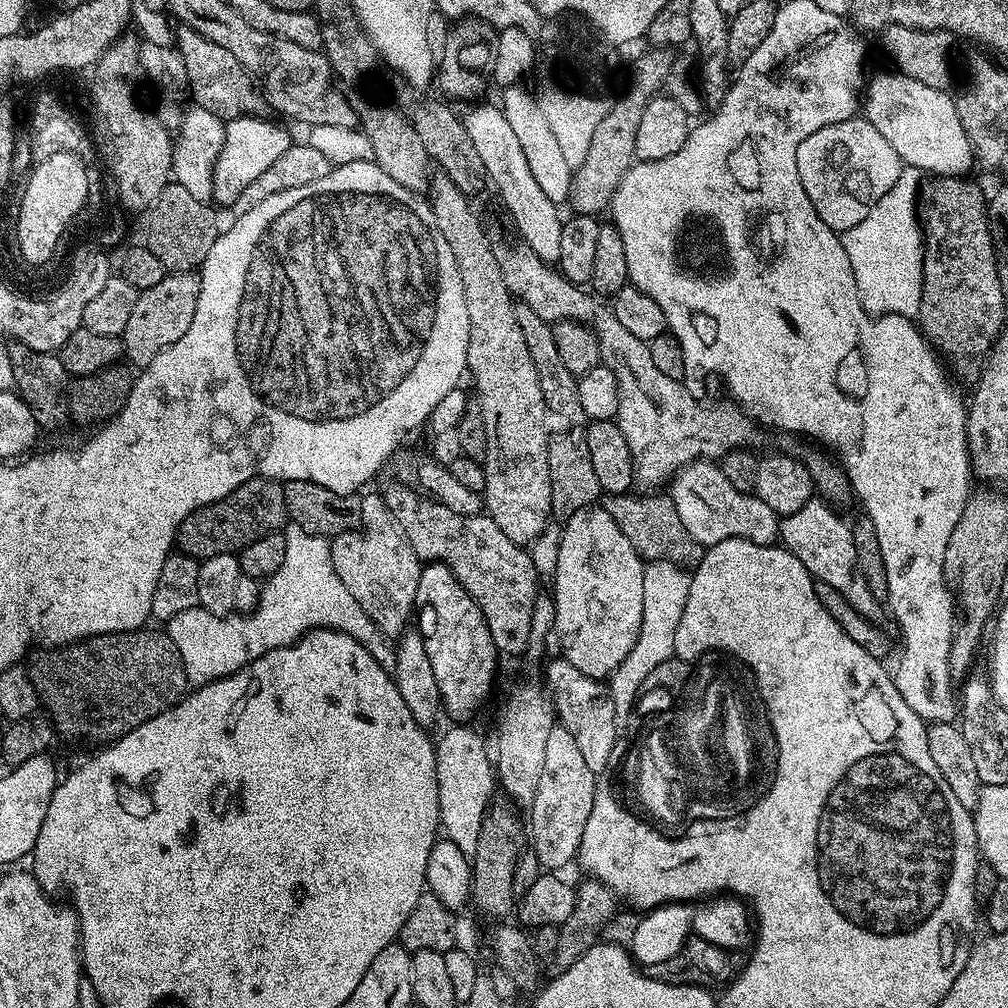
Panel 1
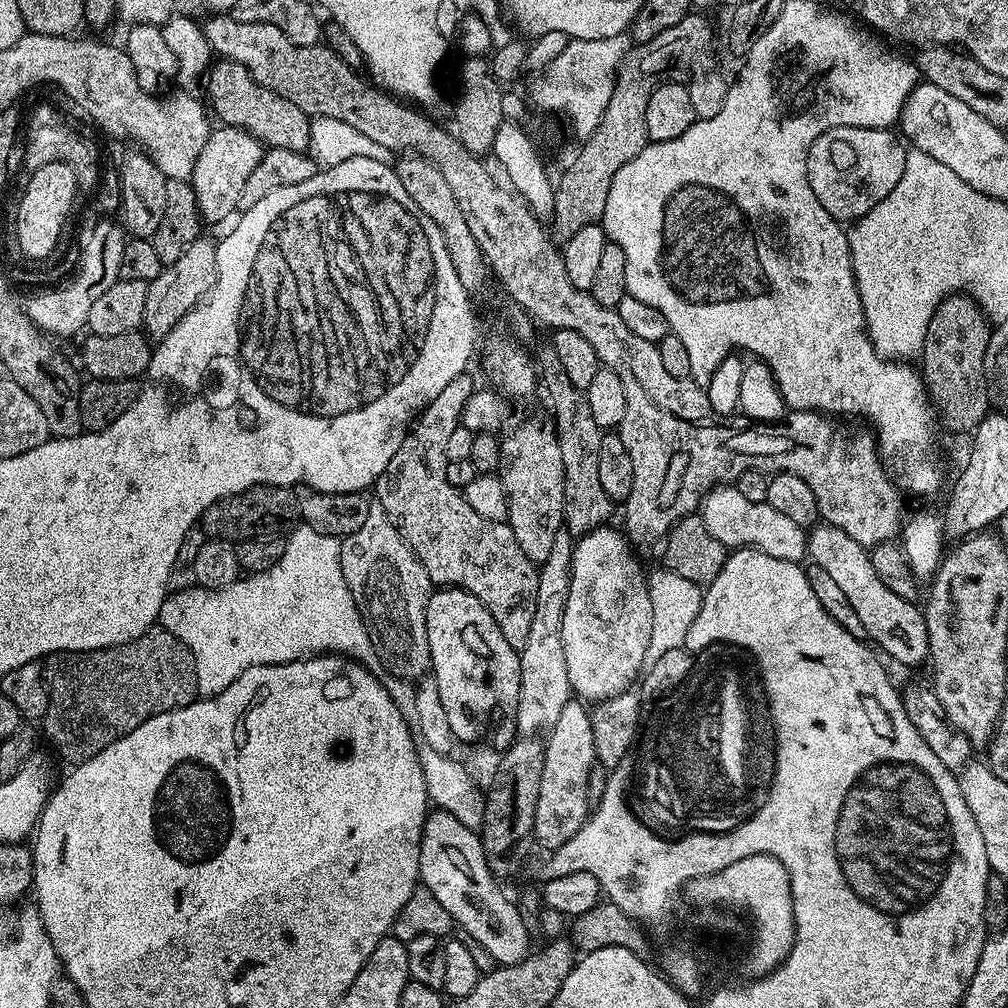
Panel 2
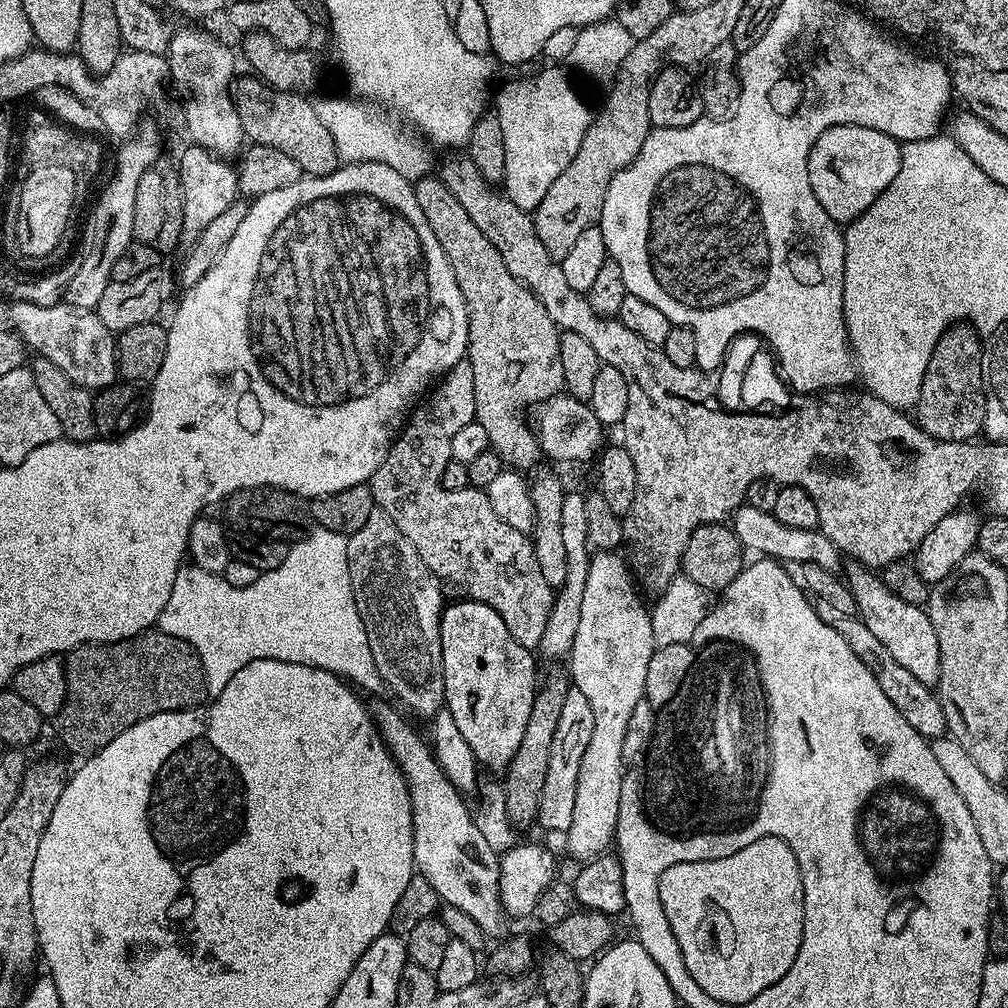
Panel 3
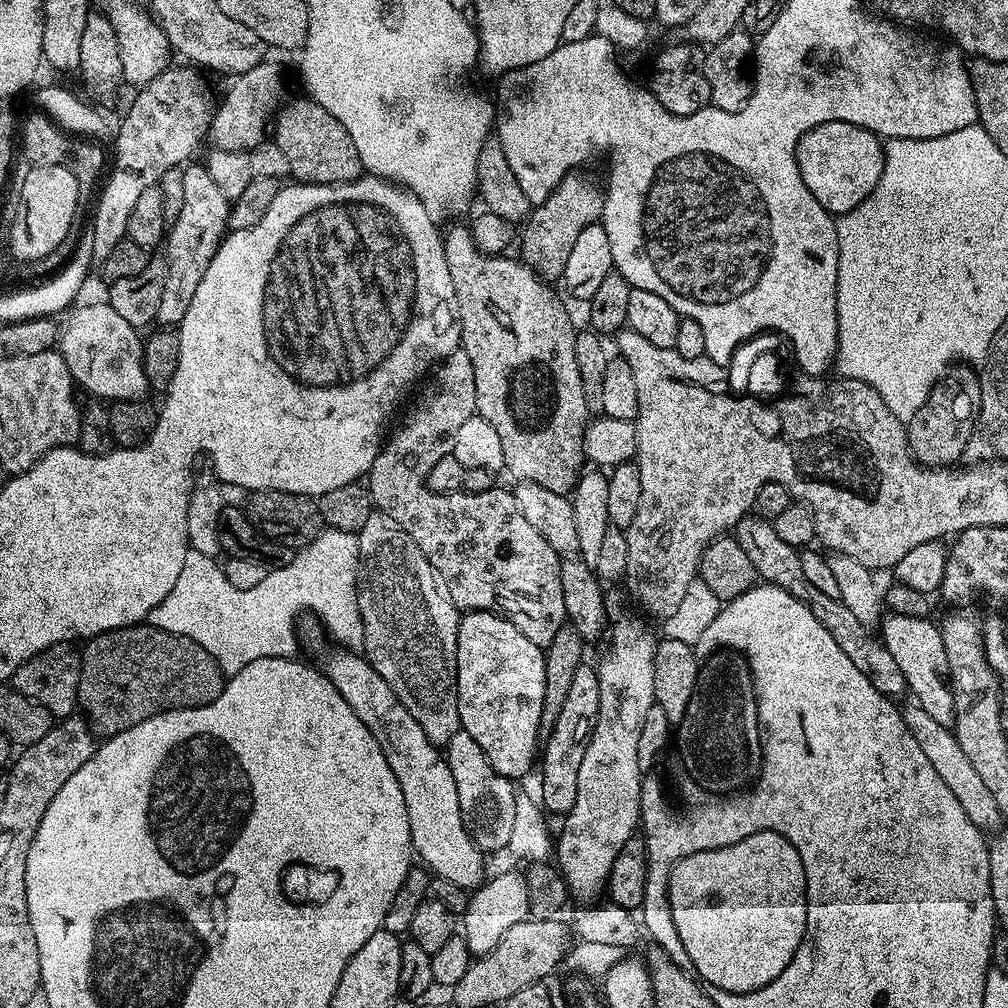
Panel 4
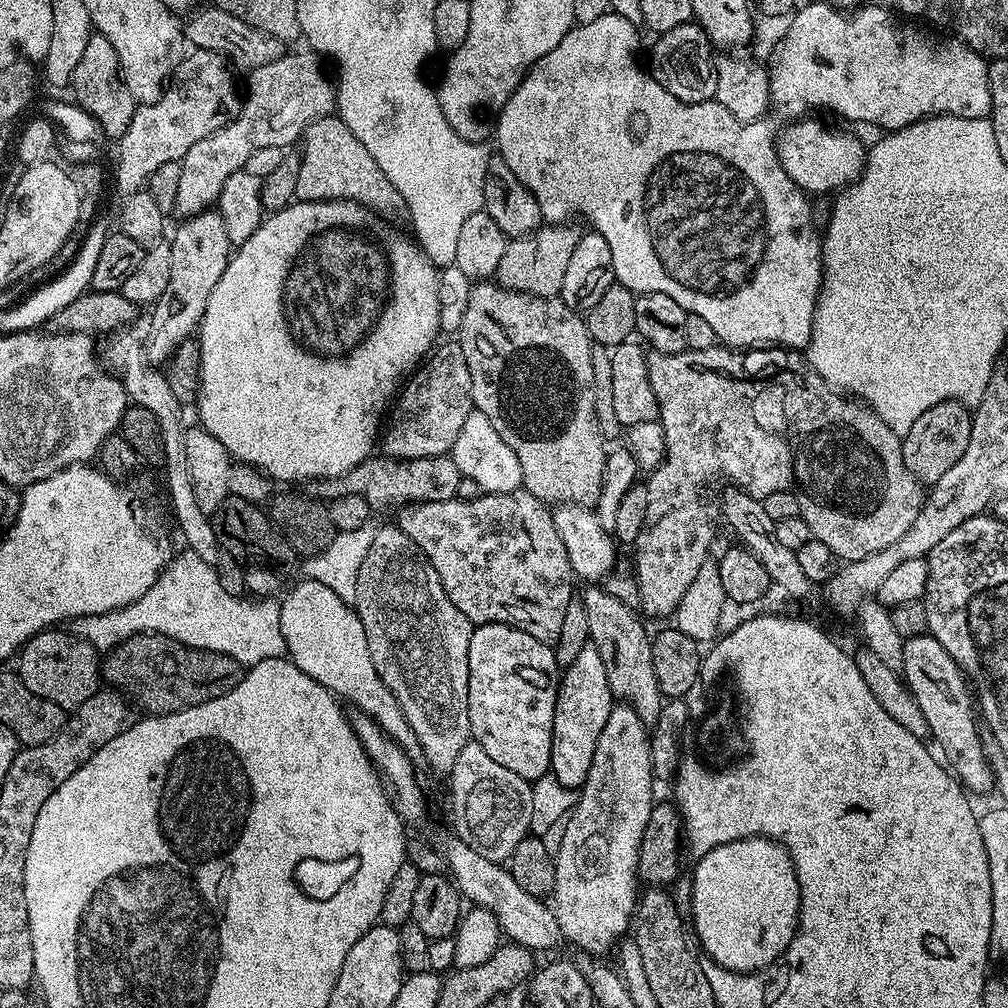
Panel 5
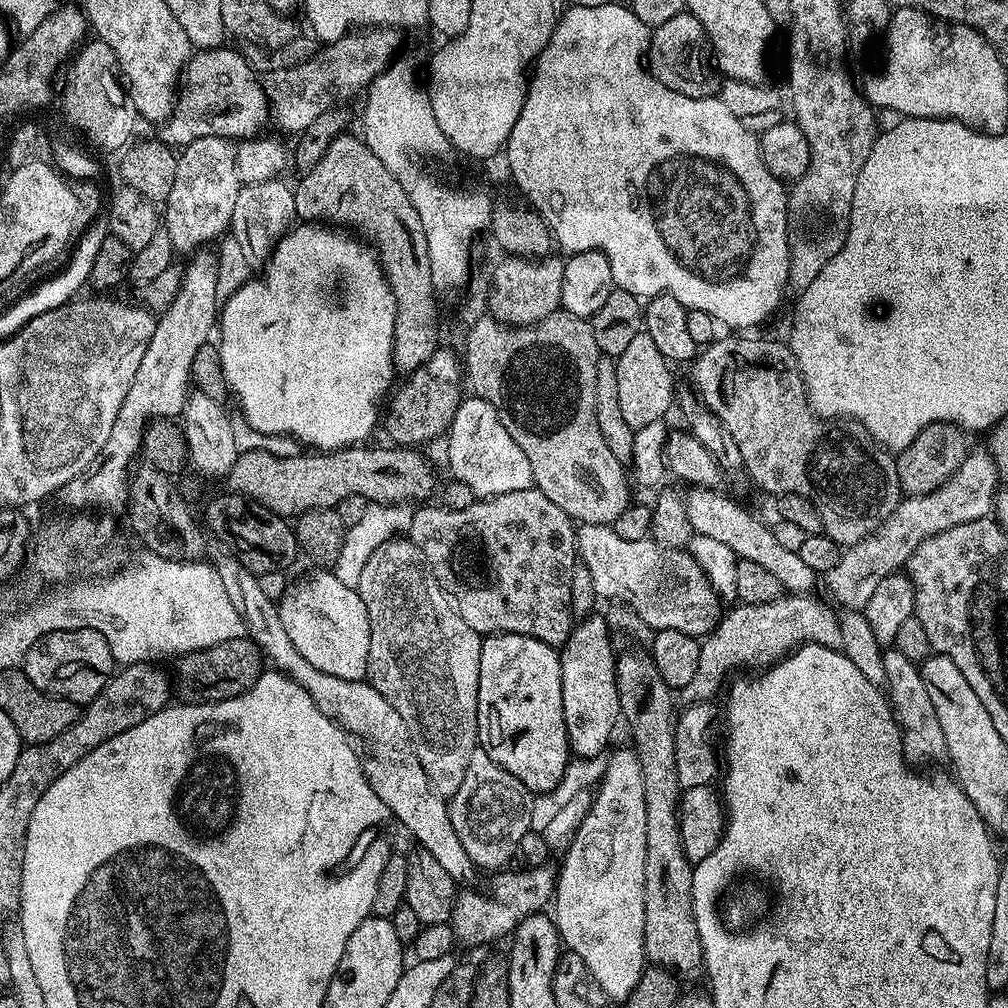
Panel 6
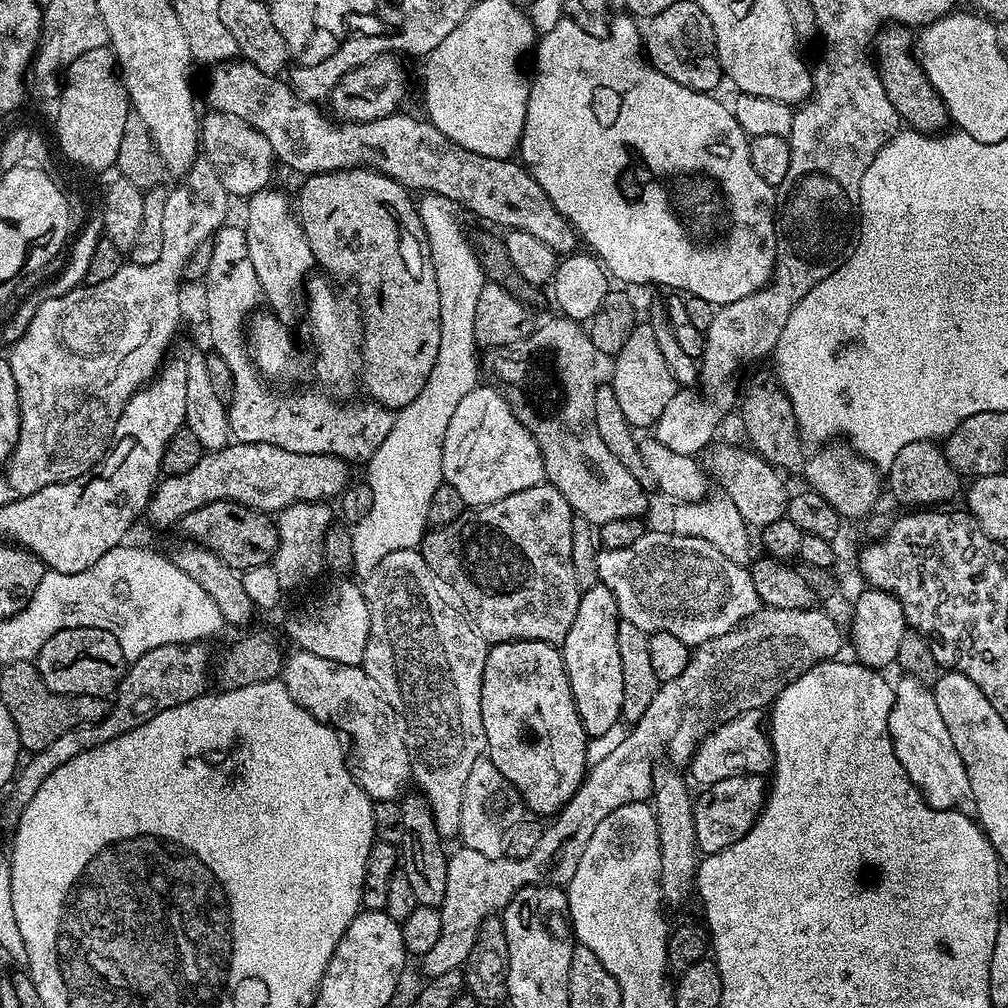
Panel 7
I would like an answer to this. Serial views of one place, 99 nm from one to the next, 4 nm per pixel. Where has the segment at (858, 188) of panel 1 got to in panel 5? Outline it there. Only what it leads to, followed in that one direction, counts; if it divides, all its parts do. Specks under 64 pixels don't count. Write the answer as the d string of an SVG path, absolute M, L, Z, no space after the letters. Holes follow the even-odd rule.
M793 119L792 125L777 135L778 162L782 162L782 170L786 170L786 174L790 174L793 182L804 189L805 193L835 193L854 183L864 172L866 144L848 132L835 132L822 121L812 119Z

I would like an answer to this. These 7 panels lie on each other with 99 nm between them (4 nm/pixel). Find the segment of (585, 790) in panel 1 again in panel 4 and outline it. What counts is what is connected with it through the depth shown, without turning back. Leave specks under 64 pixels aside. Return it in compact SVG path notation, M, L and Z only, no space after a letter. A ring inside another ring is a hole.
M581 666L574 673L574 682L570 685L570 695L566 697L566 703L562 706L562 714L558 714L558 722L554 722L552 733L542 744L542 759L538 764L538 772L540 768L540 776L544 781L540 784L539 799L549 813L566 814L574 806L574 798L578 798L578 769L582 767L582 754L586 754L588 739L592 737L597 718L596 670L592 666Z

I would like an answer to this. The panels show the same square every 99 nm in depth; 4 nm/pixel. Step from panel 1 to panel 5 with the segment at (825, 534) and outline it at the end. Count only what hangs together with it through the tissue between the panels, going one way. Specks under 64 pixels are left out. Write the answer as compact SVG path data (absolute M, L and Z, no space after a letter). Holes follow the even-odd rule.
M927 634L907 637L904 641L902 680L929 724L931 739L940 743L945 756L943 759L950 765L956 779L969 793L991 793L994 788L993 776L984 754L982 736L976 733L978 716L974 711L974 696L969 681L954 658L946 654L942 642Z

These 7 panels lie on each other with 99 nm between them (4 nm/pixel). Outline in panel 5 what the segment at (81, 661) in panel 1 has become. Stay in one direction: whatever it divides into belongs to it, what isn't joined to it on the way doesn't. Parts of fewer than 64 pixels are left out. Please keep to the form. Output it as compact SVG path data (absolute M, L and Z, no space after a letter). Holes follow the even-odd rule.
M141 632L124 640L107 653L102 664L103 679L107 683L109 680L113 689L127 694L133 705L141 704L145 713L154 716L210 702L234 690L244 673L245 669L226 654L191 648L157 632Z

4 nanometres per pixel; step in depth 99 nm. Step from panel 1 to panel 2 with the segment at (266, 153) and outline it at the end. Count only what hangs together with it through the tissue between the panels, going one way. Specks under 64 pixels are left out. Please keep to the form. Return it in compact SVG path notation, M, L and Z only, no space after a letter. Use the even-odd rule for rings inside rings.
M216 126L211 129L206 138L206 146L202 146L202 154L198 154L198 162L194 162L191 185L194 198L198 198L198 210L201 221L216 224L224 220L232 211L240 208L242 190L246 186L246 178L254 166L263 158L266 148L250 133L241 128Z

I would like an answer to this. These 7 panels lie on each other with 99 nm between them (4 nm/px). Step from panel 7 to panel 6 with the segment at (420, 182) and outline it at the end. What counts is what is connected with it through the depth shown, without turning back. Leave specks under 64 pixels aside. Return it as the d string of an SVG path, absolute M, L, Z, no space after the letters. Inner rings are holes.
M228 47L202 48L193 51L189 56L178 85L176 105L172 107L168 119L159 125L159 143L167 146L183 146L207 136L252 138L263 133L260 131L263 130L264 123L269 123L270 120L270 105L265 81L249 66L247 55L243 51L235 52L234 49Z

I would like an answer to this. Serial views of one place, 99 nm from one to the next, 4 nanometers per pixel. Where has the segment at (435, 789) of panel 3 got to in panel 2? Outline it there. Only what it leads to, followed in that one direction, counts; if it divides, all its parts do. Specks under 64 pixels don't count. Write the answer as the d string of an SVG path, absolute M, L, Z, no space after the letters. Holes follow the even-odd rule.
M429 811L420 839L419 883L442 902L453 925L487 949L500 966L521 964L530 954L530 937L522 926L519 903L500 889L501 881L490 870L483 840L473 829L462 826L454 814Z

